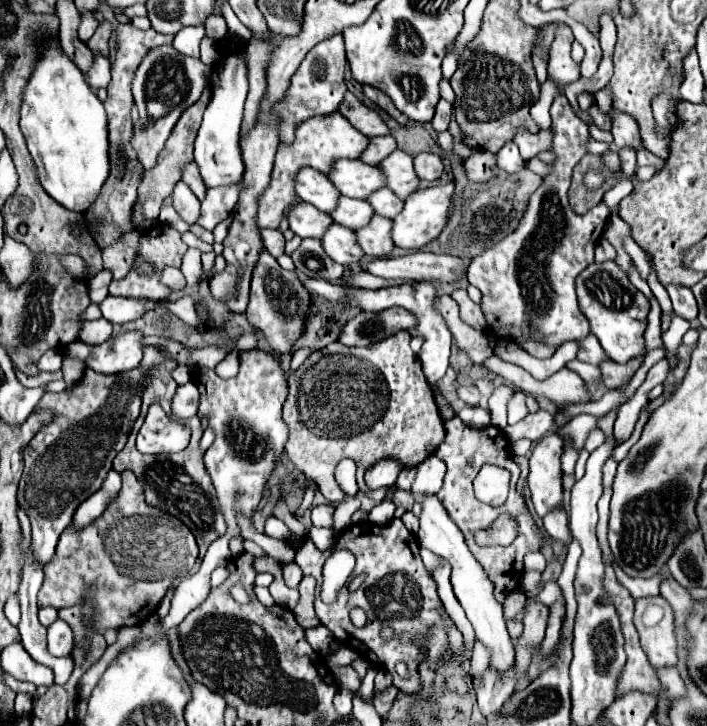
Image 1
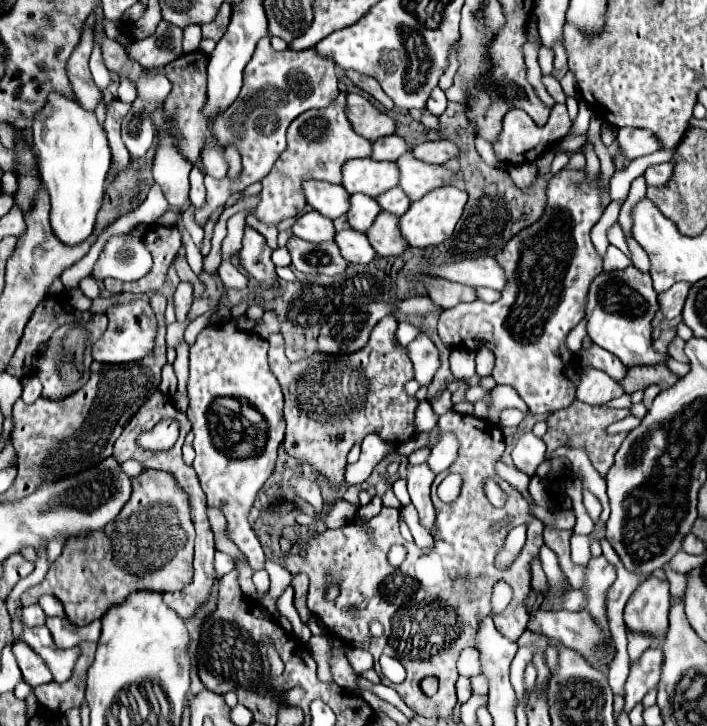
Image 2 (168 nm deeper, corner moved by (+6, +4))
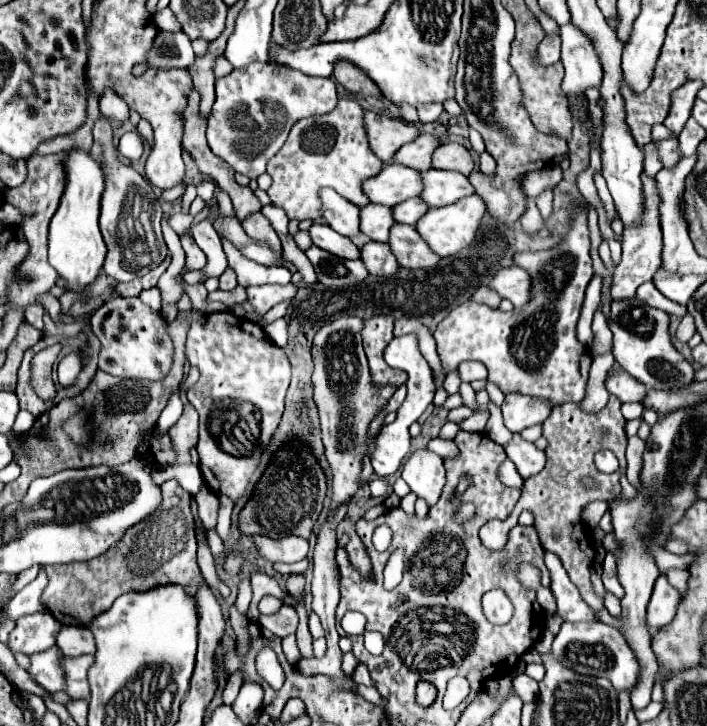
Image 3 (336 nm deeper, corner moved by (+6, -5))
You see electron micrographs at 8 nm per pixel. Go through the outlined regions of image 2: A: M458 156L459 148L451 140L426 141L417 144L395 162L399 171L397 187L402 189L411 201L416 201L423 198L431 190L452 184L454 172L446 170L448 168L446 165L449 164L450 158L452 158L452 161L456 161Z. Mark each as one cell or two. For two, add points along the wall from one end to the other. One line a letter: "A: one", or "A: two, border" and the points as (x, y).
A: two, border (410, 150), (415, 157), (425, 163), (445, 165)

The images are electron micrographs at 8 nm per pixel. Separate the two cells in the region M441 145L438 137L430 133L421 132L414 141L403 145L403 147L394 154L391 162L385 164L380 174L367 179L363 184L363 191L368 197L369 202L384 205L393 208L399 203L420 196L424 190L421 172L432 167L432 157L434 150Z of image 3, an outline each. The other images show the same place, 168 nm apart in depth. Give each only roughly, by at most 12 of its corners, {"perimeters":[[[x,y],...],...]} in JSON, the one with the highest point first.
{"perimeters":[[[421,132],[403,145],[391,163],[418,171],[433,169],[438,137]],[[385,164],[367,179],[369,202],[393,208],[420,196],[421,171]]]}

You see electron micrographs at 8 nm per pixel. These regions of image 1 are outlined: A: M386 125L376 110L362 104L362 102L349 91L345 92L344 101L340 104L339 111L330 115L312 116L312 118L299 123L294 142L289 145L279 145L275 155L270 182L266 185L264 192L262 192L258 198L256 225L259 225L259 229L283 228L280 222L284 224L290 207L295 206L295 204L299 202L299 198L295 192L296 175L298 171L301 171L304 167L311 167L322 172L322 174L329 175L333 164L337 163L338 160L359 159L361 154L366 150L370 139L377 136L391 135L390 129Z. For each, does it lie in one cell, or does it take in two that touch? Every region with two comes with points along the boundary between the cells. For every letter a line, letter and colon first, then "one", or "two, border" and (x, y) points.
A: two, border (339, 111), (356, 129), (369, 139)

